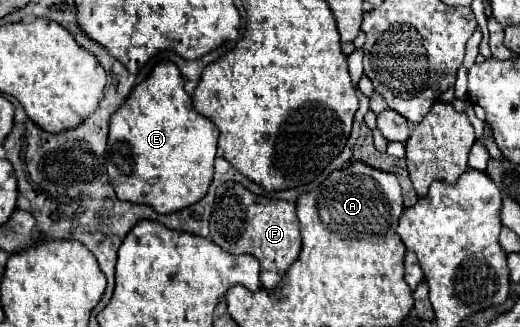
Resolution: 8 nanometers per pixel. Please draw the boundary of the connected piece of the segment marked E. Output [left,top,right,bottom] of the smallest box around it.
[106,60,218,214]

